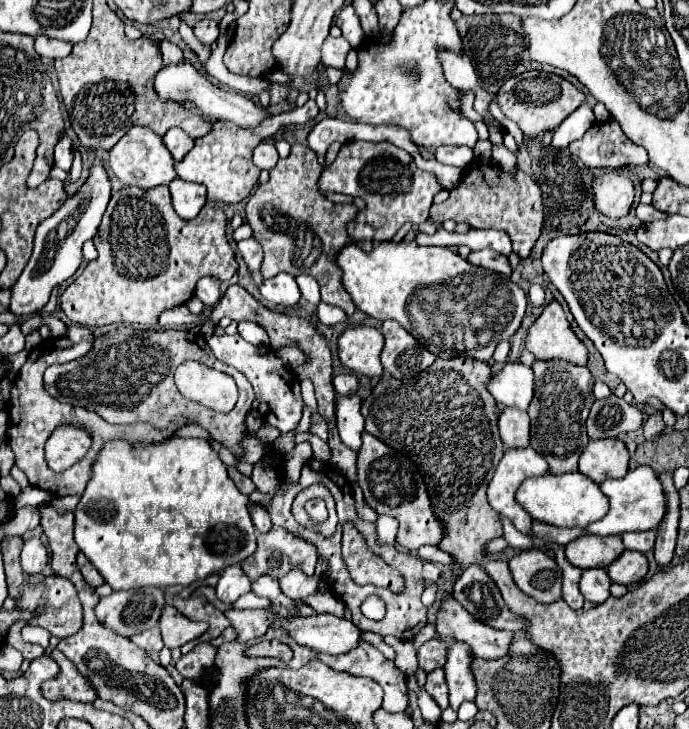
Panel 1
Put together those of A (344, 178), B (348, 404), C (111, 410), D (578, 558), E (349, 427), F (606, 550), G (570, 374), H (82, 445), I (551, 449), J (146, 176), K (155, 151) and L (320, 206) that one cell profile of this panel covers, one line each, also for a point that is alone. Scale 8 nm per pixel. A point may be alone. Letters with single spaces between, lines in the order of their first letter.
A
B E
C
D F
G I
H
J K
L

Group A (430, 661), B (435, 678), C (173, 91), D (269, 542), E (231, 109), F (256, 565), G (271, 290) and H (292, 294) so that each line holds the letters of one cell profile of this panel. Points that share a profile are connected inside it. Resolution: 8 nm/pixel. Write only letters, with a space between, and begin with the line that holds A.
A
B
C E
D F
G H

